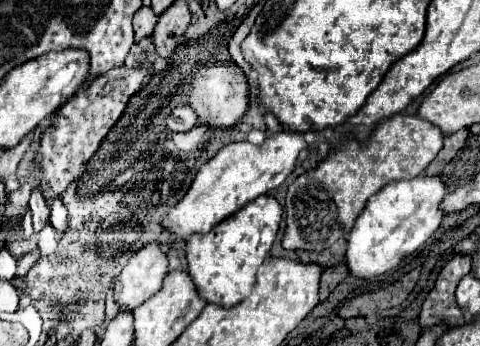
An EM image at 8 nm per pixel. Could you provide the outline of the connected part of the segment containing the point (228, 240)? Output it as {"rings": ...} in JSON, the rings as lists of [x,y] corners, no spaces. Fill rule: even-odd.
{"rings":[[[262,195],[250,201],[238,213],[214,225],[208,233],[194,233],[186,243],[188,271],[198,287],[198,293],[208,303],[222,307],[236,305],[246,299],[256,279],[256,267],[268,257],[282,219],[282,207],[272,195]]]}

